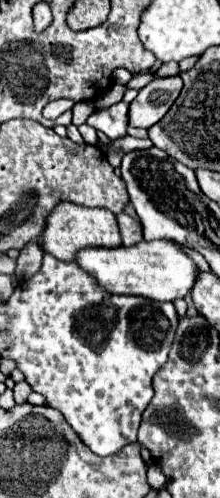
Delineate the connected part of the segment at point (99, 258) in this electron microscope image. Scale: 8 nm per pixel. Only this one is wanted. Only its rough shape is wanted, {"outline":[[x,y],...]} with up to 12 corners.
{"outline":[[170,241],[84,249],[76,263],[112,293],[176,301],[198,265]]}

